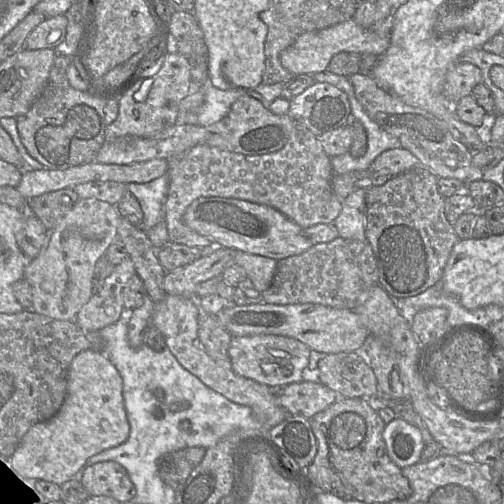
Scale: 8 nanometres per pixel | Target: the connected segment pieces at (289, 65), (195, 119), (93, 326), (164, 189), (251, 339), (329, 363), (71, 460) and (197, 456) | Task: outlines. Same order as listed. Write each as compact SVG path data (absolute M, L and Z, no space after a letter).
M352 18L322 30L301 34L291 46L281 52L280 62L286 70L294 75L313 75L326 71L332 57L340 52L381 57L389 46L390 34L377 33L373 28L364 29Z
M208 78L208 84L189 93L179 104L176 124L208 126L220 121L230 111L232 104L241 96L249 95L263 103L263 97L254 89L235 88L220 90Z
M131 257L116 265L103 286L82 306L75 322L85 333L100 331L115 323L124 310L122 291L130 278L136 274Z
M168 171L166 174L147 183L128 183L127 189L140 203L143 221L140 228L150 230L162 219L165 219L165 204L169 187Z
M279 335L235 336L228 350L236 374L272 388L303 381L302 372L309 364L310 352L303 342Z
M361 351L327 354L318 362L319 382L341 397L375 399L378 382Z
M88 348L70 363L67 394L59 411L50 419L29 428L11 454L11 465L27 479L44 479L60 485L76 478L93 455L124 443L130 426L123 401L122 378L101 352Z
M190 447L167 453L157 460L157 471L165 486L175 492L185 483L206 453L202 447Z

